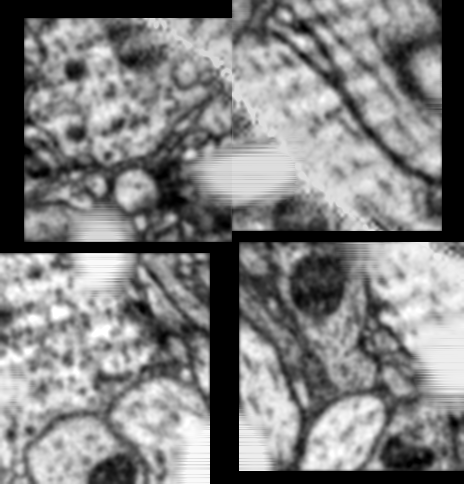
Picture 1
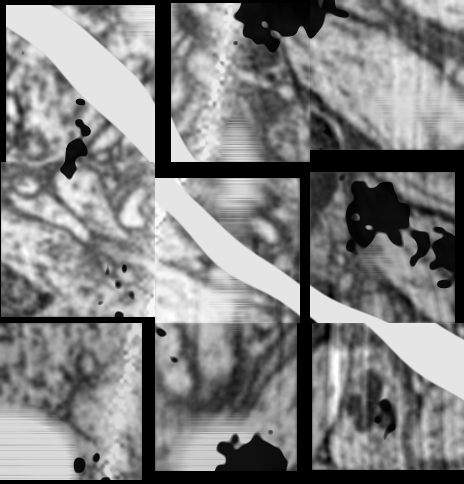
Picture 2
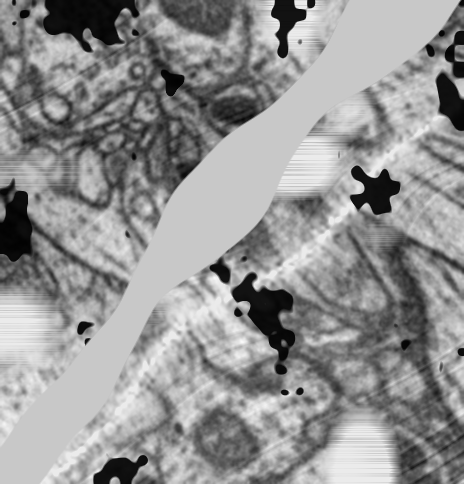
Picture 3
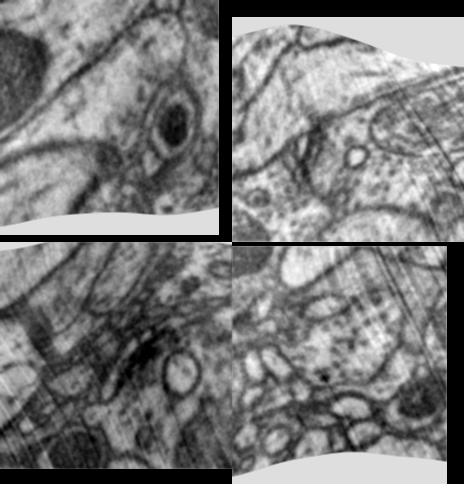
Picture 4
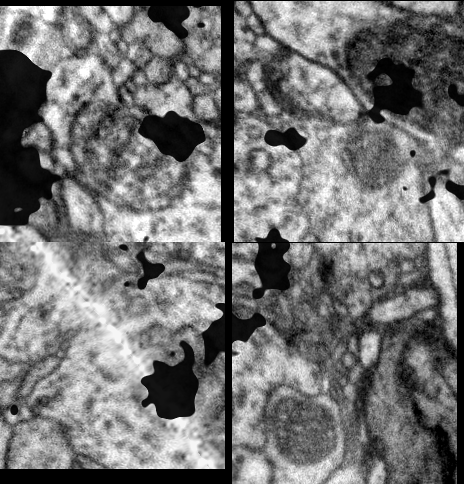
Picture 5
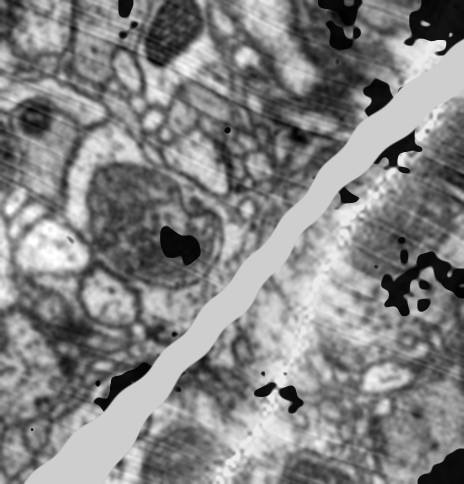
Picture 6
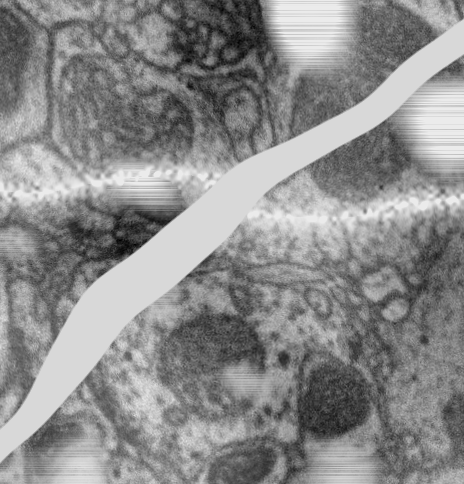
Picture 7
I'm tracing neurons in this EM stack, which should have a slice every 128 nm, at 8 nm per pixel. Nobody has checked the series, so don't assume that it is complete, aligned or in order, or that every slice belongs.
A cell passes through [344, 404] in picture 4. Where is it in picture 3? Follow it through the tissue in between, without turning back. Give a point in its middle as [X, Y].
[119, 109]

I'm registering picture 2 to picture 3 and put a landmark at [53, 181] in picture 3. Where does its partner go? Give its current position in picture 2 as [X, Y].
[39, 214]

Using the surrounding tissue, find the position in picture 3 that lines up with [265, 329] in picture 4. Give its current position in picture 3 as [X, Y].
[146, 64]

